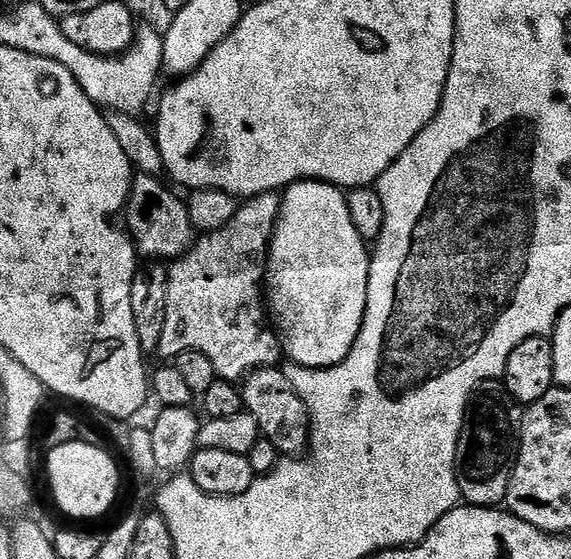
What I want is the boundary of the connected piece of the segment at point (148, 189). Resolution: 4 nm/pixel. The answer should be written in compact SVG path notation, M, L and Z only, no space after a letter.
M136 173L123 213L124 231L128 232L137 245L138 257L150 256L153 262L178 260L180 256L187 255L195 243L195 229L185 200L177 197L163 181L161 176Z

